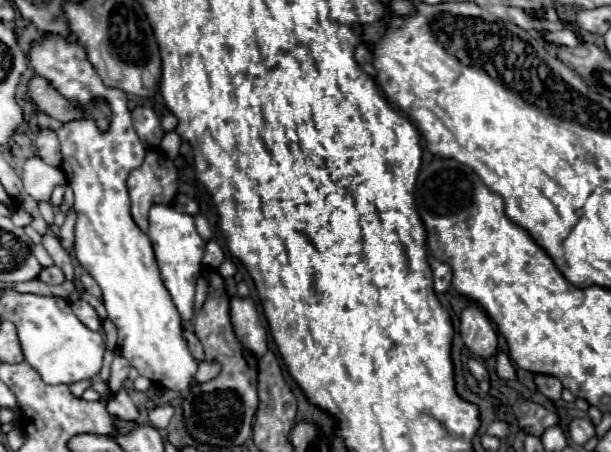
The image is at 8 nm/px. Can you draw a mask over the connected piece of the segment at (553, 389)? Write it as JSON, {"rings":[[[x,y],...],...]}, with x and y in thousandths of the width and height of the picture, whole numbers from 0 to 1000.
{"rings":[[[876,827],[876,850],[882,858],[882,867],[889,867],[899,885],[915,885],[918,881],[918,845],[905,832],[895,832],[895,827]]]}

